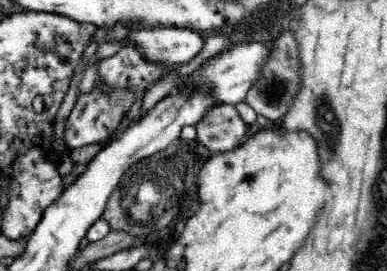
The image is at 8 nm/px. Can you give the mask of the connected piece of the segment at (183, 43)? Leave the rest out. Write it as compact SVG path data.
M152 27L134 32L130 41L124 44L142 45L150 62L186 64L202 50L204 35L188 27Z

